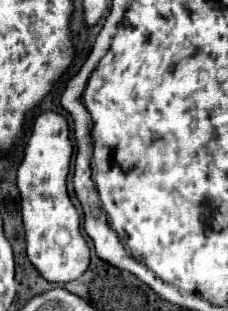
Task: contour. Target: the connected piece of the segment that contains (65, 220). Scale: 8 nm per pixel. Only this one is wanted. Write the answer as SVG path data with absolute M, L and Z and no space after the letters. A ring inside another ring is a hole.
M42 112L32 126L32 134L24 148L22 164L18 166L18 190L22 204L22 218L26 228L28 258L48 282L72 282L86 272L90 264L90 248L80 234L80 214L68 196L68 174L72 160L72 142L68 120L58 112ZM60 228L68 228L70 244L56 246L54 234Z

